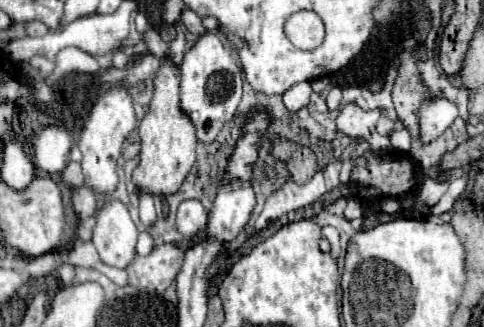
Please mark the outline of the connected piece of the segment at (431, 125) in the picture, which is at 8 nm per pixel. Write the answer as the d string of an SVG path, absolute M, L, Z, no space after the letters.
M430 98L420 104L420 128L418 128L418 140L424 144L430 144L436 140L436 136L442 136L444 130L456 120L458 106L450 102L448 98Z

